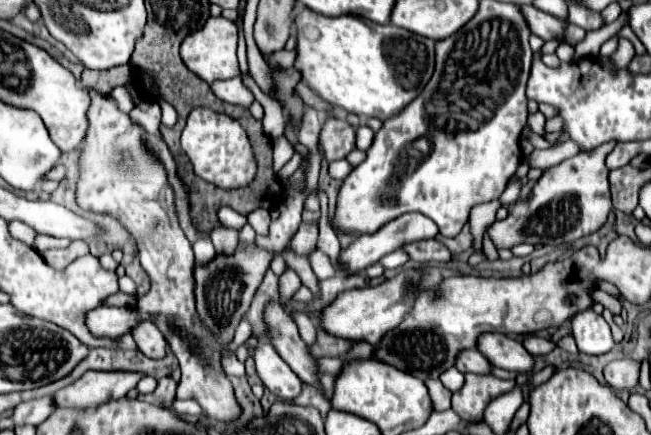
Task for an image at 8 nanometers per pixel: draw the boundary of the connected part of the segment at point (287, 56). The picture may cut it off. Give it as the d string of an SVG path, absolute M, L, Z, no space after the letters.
M283 50L279 52L275 52L271 54L267 62L271 66L280 66L282 69L286 71L290 70L290 62L295 62L297 57L296 50Z

